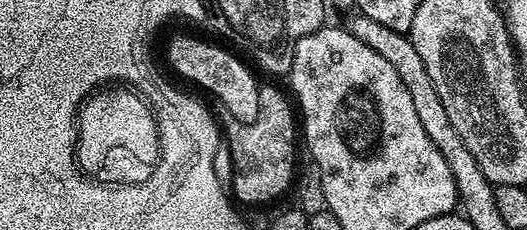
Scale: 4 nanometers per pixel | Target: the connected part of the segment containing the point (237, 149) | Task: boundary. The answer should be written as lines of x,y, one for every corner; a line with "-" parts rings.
267,82
262,83
259,90
259,114
255,118
255,122
244,124
233,116
226,115
224,117
225,128
223,124
223,136
224,139
225,136
229,139
229,160
233,163
233,188
231,184
231,192
238,201
240,201
239,199
242,200
242,205
268,205
273,202
269,200
283,195
288,188
290,191
291,185
294,183
295,160
293,164
293,155
297,152
297,144
299,148
299,124
295,119
294,105
291,103
290,97
286,96
275,85
267,84

